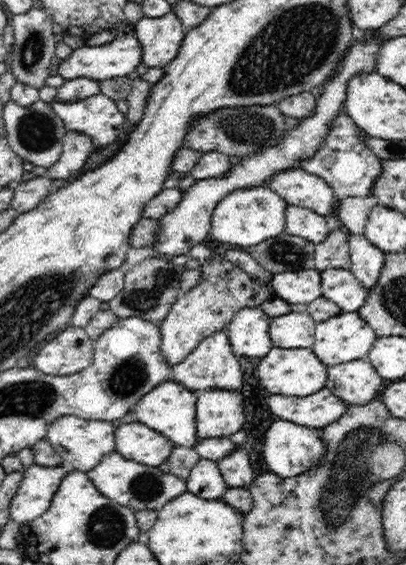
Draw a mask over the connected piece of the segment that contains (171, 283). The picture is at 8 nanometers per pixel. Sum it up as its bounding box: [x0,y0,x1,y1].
[108,255,185,323]

